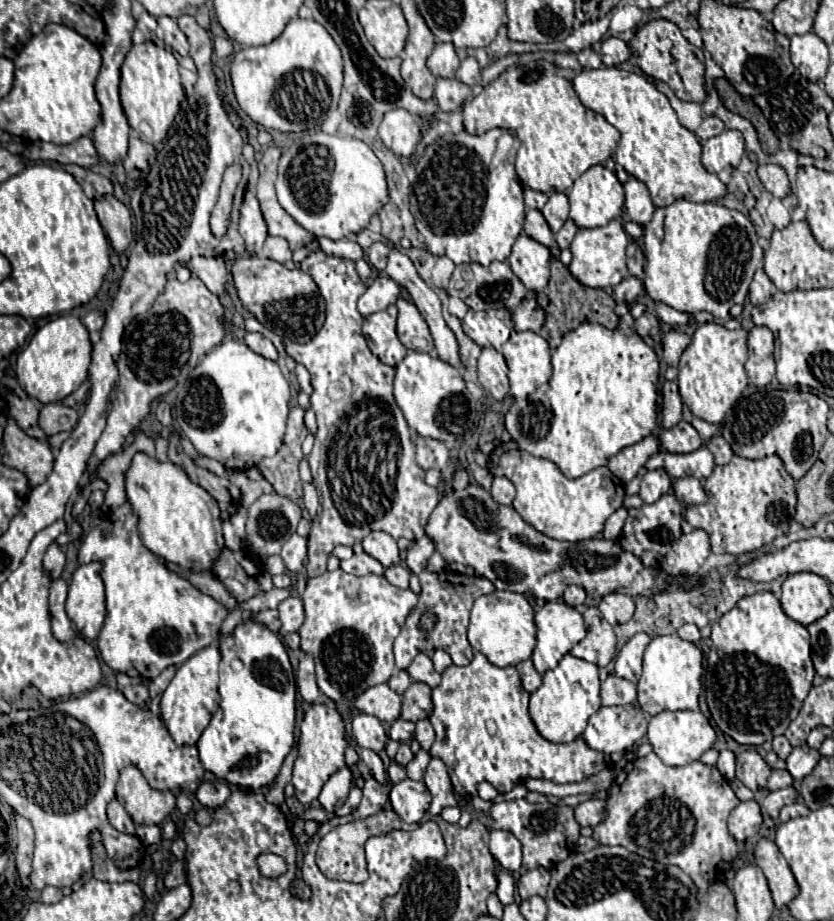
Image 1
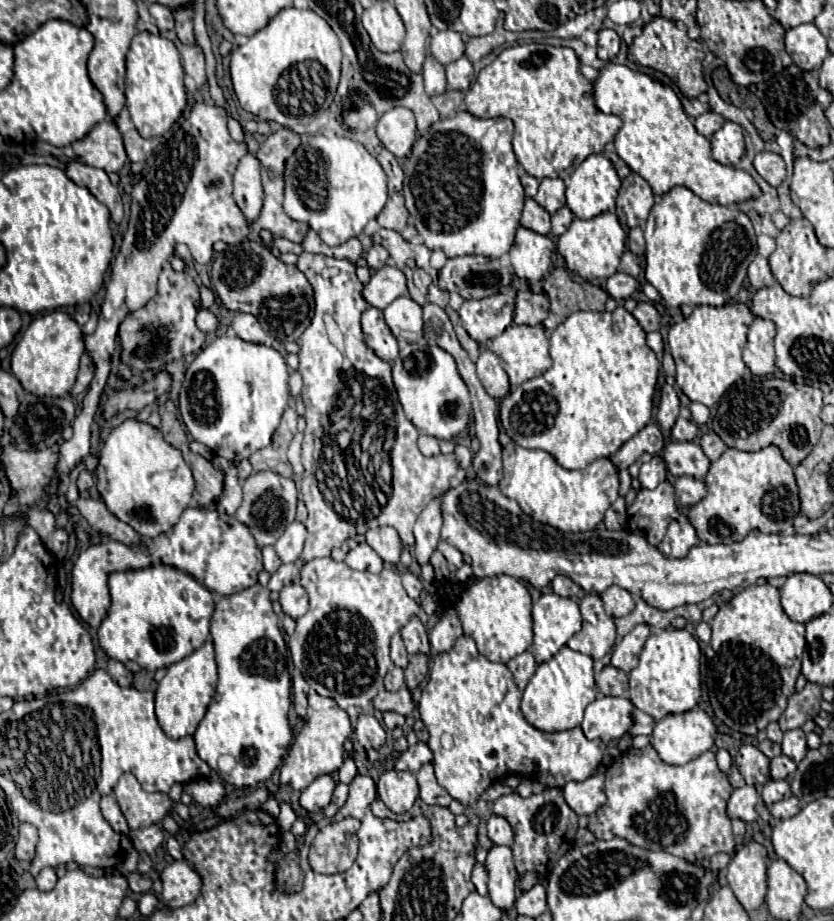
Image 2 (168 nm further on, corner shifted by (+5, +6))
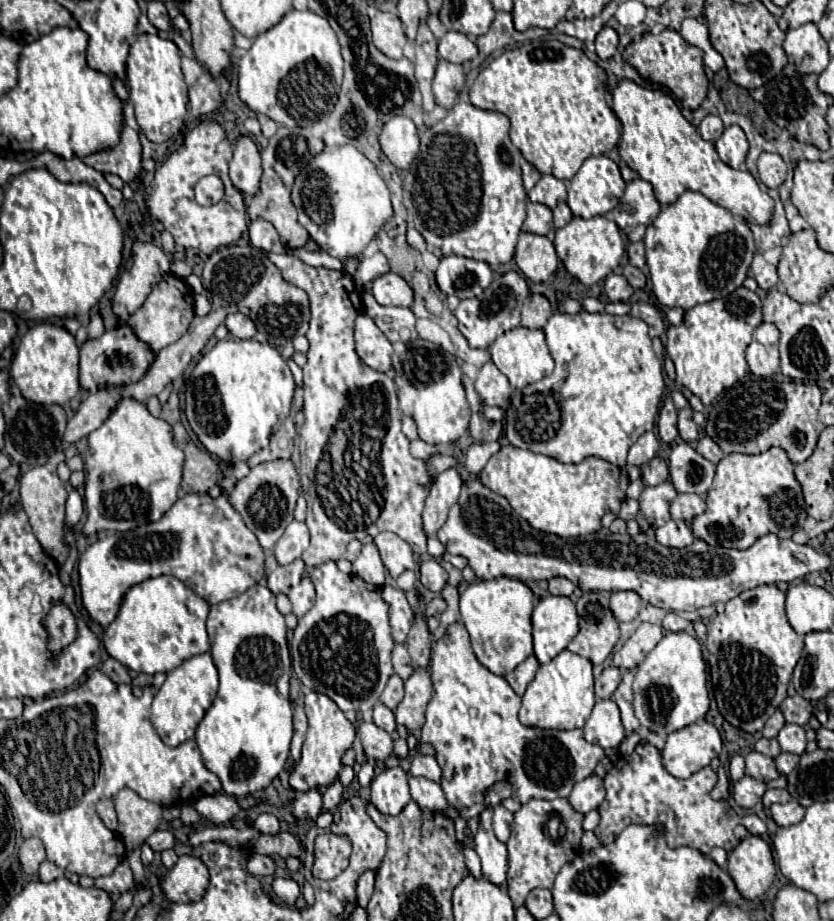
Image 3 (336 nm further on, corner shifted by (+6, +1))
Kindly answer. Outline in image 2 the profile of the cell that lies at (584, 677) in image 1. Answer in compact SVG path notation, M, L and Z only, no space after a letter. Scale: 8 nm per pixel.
M564 647L550 661L538 665L534 677L524 689L522 713L526 721L540 731L546 733L564 731L580 725L584 709L594 699L596 699L596 685L594 685L593 659Z

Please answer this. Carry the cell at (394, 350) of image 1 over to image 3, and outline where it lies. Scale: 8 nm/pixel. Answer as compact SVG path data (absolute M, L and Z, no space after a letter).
M359 314L357 316L355 342L357 342L359 358L369 368L373 368L377 372L389 372L393 346L367 314Z

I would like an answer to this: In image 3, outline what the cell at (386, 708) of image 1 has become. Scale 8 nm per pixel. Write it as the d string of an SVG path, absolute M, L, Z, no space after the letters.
M415 670L405 682L405 698L395 710L397 724L407 726L407 730L419 730L425 722L425 708L433 696L431 670Z

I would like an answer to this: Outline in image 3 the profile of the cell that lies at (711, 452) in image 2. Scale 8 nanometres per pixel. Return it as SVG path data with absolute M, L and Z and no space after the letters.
M703 436L701 440L699 440L699 444L697 444L697 452L701 454L701 456L705 456L707 460L711 460L713 464L717 464L725 454L723 454L723 450L709 438L709 436Z

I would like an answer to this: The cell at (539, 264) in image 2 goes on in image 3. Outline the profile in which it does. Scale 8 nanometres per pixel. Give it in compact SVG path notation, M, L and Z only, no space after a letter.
M521 232L515 262L519 270L533 282L545 282L557 270L555 246L547 236L537 236L531 232Z

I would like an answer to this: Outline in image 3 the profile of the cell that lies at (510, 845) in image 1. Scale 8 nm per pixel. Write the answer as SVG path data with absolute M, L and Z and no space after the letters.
M499 804L493 812L493 830L501 842L507 842L509 832L511 832L511 822L513 822L513 814Z

